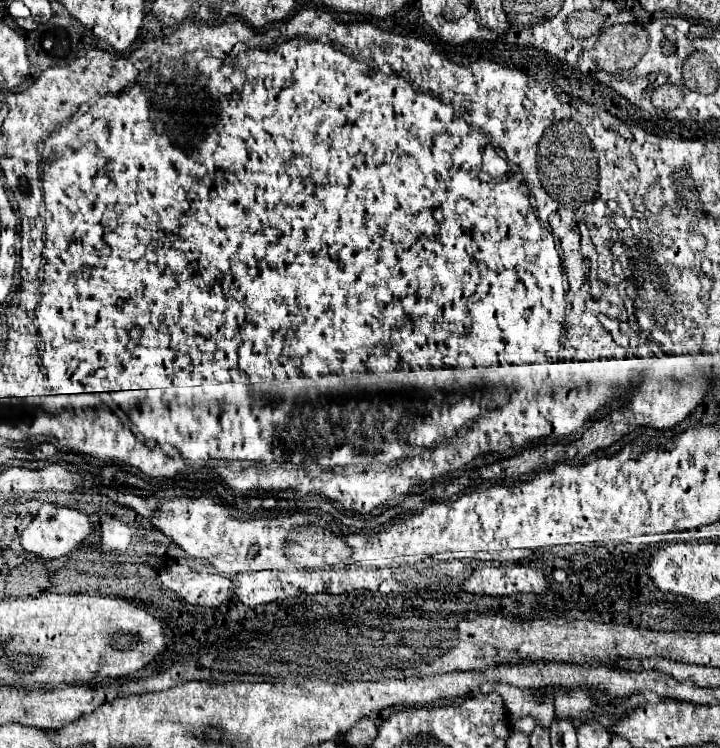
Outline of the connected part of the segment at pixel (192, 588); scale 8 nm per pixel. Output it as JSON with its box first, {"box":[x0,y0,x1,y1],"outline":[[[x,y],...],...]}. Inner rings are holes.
{"box":[160,573,232,607],"outline":[[[192,573],[184,579],[160,575],[160,581],[190,605],[218,607],[232,595],[232,581],[220,573]]]}

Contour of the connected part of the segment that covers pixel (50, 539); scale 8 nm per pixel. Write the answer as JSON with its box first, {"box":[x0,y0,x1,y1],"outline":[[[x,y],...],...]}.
{"box":[22,505,94,559],"outline":[[[42,505],[38,515],[32,519],[32,523],[22,531],[22,543],[28,553],[34,553],[42,559],[56,559],[72,551],[76,545],[80,545],[90,533],[94,533],[92,523],[82,511],[56,507],[56,505]]]}

